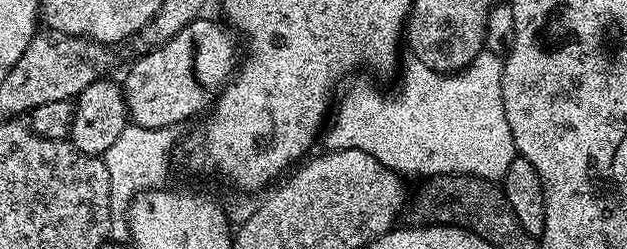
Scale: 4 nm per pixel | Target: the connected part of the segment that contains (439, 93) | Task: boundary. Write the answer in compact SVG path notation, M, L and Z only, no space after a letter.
M483 51L473 64L460 69L458 73L440 73L418 61L406 61L405 70L404 65L400 70L401 86L394 97L384 97L373 85L353 85L342 95L341 102L339 97L335 112L323 133L324 148L367 151L367 155L383 163L383 167L402 175L414 173L420 179L439 177L442 173L462 173L500 182L507 167L511 167L519 155L515 139L511 139L511 127L507 127L507 115L503 111L502 58Z

